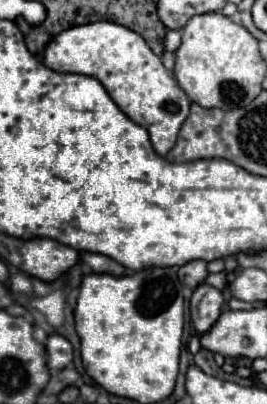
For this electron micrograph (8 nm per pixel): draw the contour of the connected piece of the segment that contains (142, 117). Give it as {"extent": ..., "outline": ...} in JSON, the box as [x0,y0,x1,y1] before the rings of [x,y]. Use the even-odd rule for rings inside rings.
{"extent":[42,20,190,156],"outline":[[[106,20],[74,26],[54,36],[42,60],[54,72],[84,74],[102,82],[118,108],[132,122],[148,130],[156,154],[166,156],[174,148],[178,130],[190,112],[190,100],[178,86],[174,74],[164,68],[162,60],[148,48],[140,34]]]}

